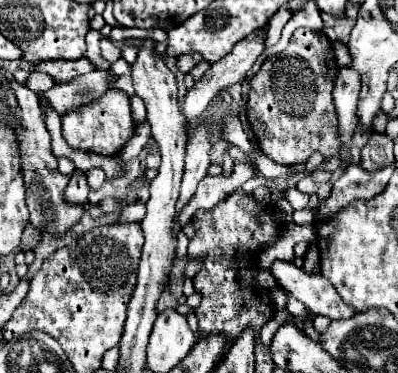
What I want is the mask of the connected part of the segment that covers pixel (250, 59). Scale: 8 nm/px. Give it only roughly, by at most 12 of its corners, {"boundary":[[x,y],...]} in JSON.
{"boundary":[[258,31],[212,63],[186,91],[182,113],[194,121],[222,89],[240,83],[264,51]]}

